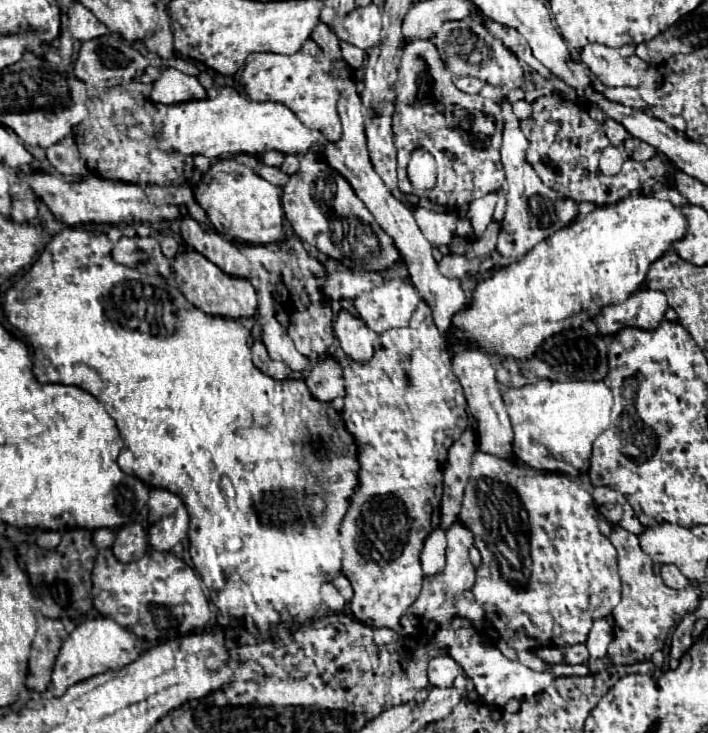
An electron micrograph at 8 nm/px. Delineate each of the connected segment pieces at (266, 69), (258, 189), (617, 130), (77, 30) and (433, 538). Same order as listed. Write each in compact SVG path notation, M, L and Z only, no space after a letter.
M308 39L302 45L302 49L294 55L252 53L246 59L239 82L252 101L286 103L296 113L296 117L306 127L310 127L310 131L320 131L328 141L338 139L340 121L338 121L336 107L334 107L338 99L334 61L312 39Z
M220 159L204 173L204 179L196 187L196 201L206 211L214 229L222 235L238 237L250 245L268 245L280 237L280 189L266 183L252 169L246 169L234 159Z
M606 119L606 131L604 131L606 139L612 143L612 145L622 145L630 135L628 131L614 119Z
M74 3L68 9L68 33L76 41L88 41L88 39L108 33L108 29L104 25L100 25L96 21L96 17L92 13L88 13L82 5Z
M434 529L426 537L424 547L420 551L420 557L418 557L424 575L434 575L434 573L442 571L442 567L444 567L444 549L446 549L444 531L442 529Z

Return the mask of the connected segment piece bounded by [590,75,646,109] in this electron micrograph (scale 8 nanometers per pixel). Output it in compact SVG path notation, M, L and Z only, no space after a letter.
M590 75L590 83L592 83L592 89L598 91L600 95L604 95L608 101L622 103L622 105L628 105L628 107L634 107L634 109L646 109L646 103L644 103L642 97L638 95L638 91L632 89L632 87L608 89L608 87L604 87L604 85L594 77L594 75Z

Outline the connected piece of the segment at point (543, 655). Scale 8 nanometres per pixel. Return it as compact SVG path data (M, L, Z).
M544 647L544 649L538 649L536 653L546 665L554 665L554 663L562 663L562 651L558 647Z

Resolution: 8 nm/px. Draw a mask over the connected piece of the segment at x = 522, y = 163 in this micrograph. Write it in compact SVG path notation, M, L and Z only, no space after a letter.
M504 105L504 133L502 133L502 143L500 143L500 159L502 159L502 171L506 177L506 209L504 209L504 219L502 219L502 231L498 235L496 251L506 257L506 259L518 259L524 253L528 253L536 243L544 241L550 237L556 229L568 225L576 213L578 205L572 199L564 199L550 187L546 187L534 169L526 163L526 147L528 139L518 127L518 119L510 111L508 105Z

